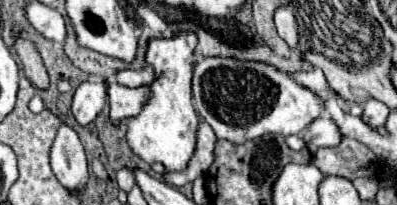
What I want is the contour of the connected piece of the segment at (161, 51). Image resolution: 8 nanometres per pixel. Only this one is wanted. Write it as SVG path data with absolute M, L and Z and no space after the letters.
M183 32L173 38L151 40L147 48L147 64L159 74L153 82L151 98L145 108L133 120L127 120L129 148L145 162L161 162L169 172L183 172L195 154L197 144L197 114L191 100L191 76L193 64L189 62L197 46L197 38L191 32Z

